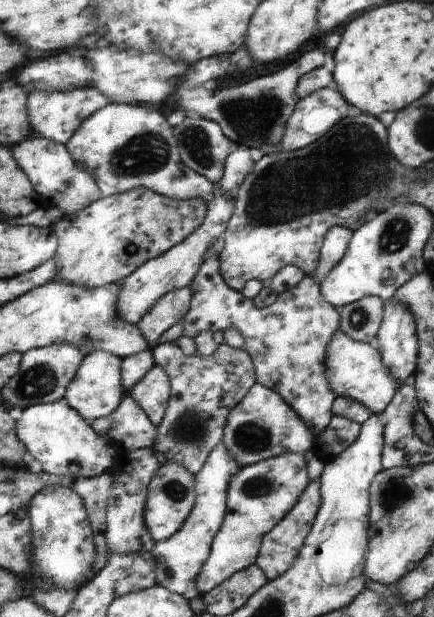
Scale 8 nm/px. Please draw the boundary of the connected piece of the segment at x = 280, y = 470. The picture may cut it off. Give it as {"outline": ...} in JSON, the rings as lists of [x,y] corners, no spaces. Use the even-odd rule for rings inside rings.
{"outline":[[[283,453],[267,460],[240,468],[227,486],[227,514],[215,534],[209,558],[197,577],[200,595],[213,590],[233,574],[255,565],[263,536],[267,534],[299,502],[305,488],[311,484],[307,478],[303,456]]]}

